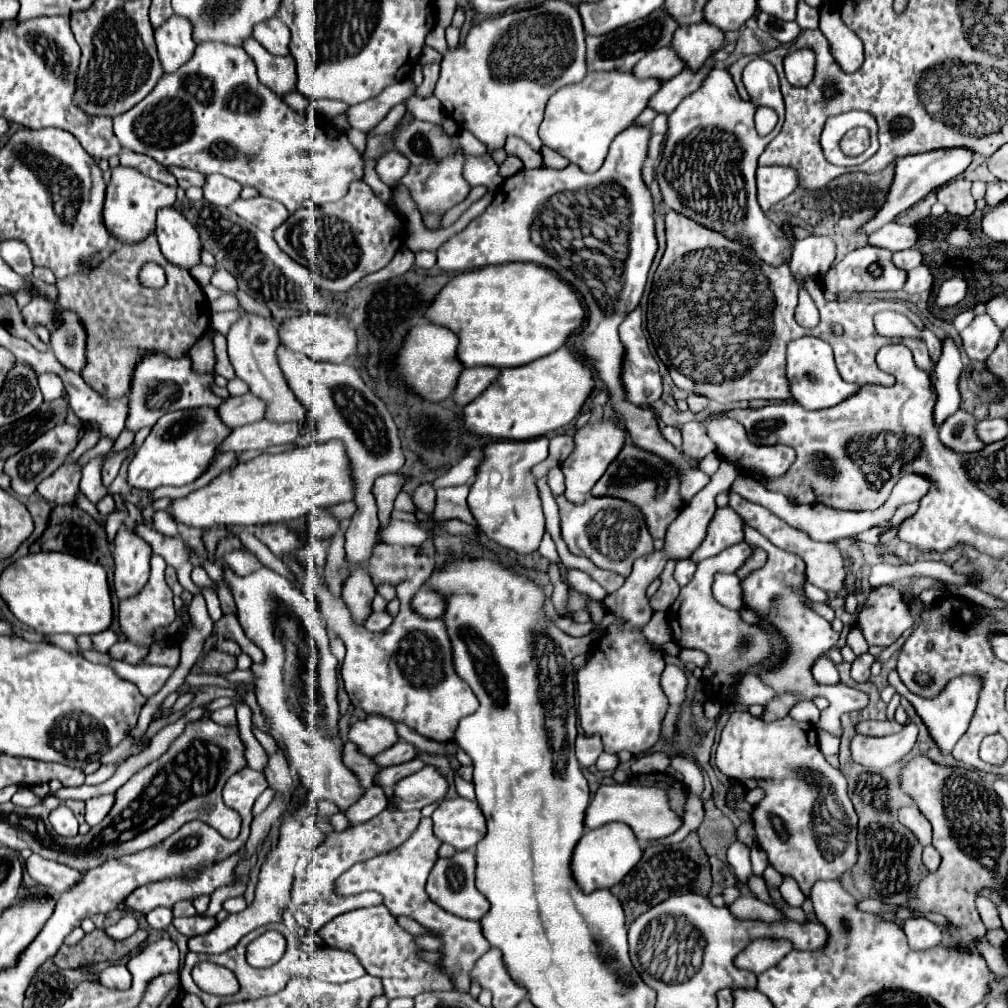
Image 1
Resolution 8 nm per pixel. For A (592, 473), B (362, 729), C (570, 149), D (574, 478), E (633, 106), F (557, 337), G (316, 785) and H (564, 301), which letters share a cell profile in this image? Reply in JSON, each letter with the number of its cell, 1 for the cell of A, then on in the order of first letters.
{"A":1,"B":2,"C":3,"D":1,"E":3,"F":4,"G":5,"H":4}

